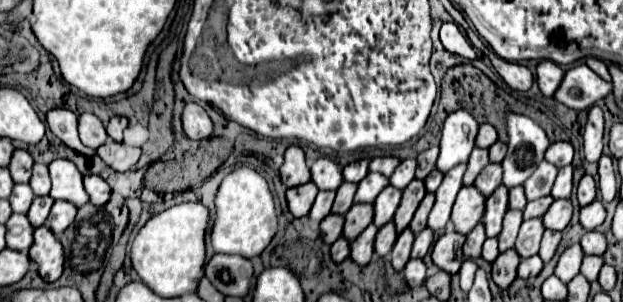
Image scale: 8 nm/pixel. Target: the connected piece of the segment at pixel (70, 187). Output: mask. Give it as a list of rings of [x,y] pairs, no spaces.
[[[56,159],[50,163],[50,179],[52,179],[52,191],[50,197],[70,201],[78,207],[86,205],[90,201],[86,189],[84,189],[84,175],[78,173],[78,167],[72,161]]]

